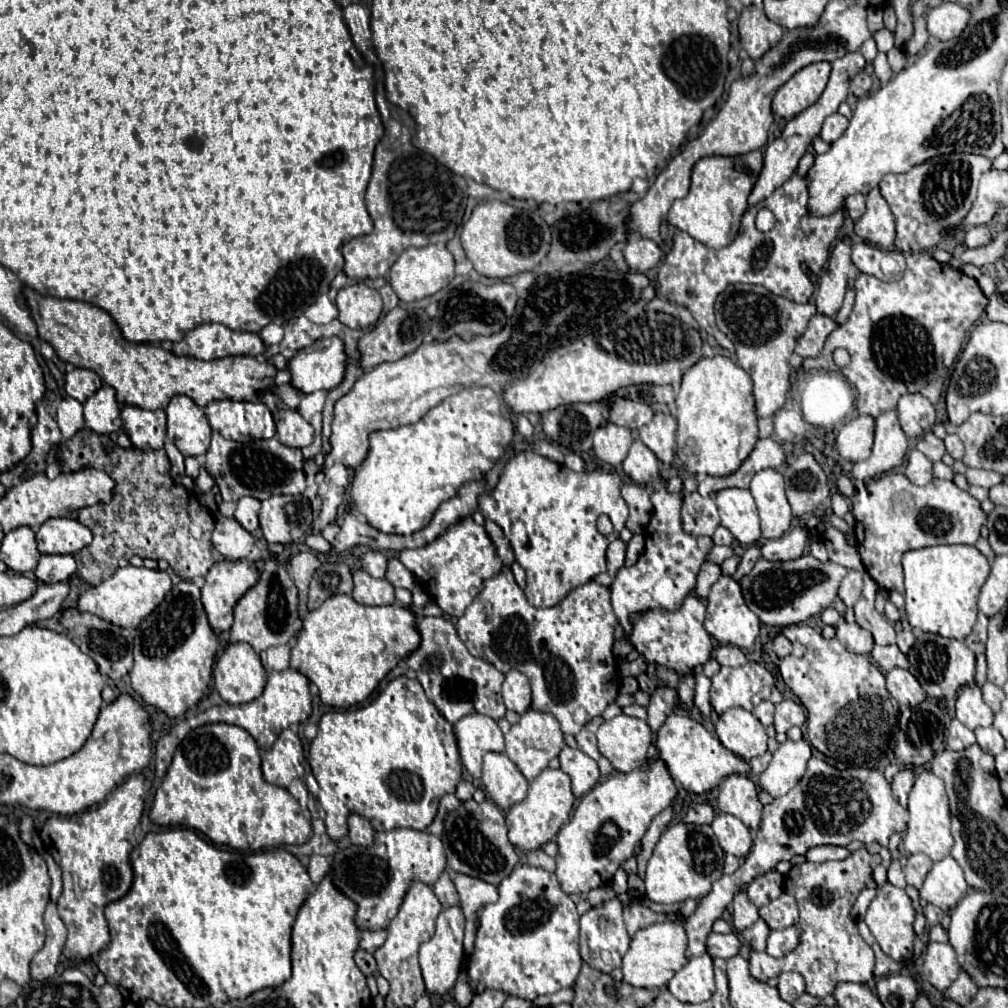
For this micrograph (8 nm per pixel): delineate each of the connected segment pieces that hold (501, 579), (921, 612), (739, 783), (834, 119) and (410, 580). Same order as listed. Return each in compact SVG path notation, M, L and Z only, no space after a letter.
M503 567L501 573L483 581L481 593L465 609L465 615L457 619L455 629L471 655L487 659L501 673L507 673L511 669L521 671L531 681L533 709L553 713L559 719L563 733L577 735L581 727L593 717L601 715L619 693L619 671L613 655L613 629L617 625L617 619L611 609L609 597L609 587L587 581L585 585L573 589L559 605L537 609L527 603L523 589L513 579L511 569Z
M935 545L903 555L905 613L911 627L963 641L977 619L977 597L991 567L973 545Z
M729 775L719 785L717 807L723 813L731 813L741 819L751 831L759 829L763 805L757 799L755 783L745 775Z
M833 113L833 115L829 115L829 117L823 121L823 129L821 129L819 137L821 137L825 143L833 143L833 141L837 141L837 139L843 135L843 131L847 129L847 125L849 125L849 121L847 121L843 115Z
M391 557L391 559L389 559L389 569L387 569L385 579L387 579L389 583L393 583L393 587L413 589L413 587L417 585L415 575L413 575L397 557Z

